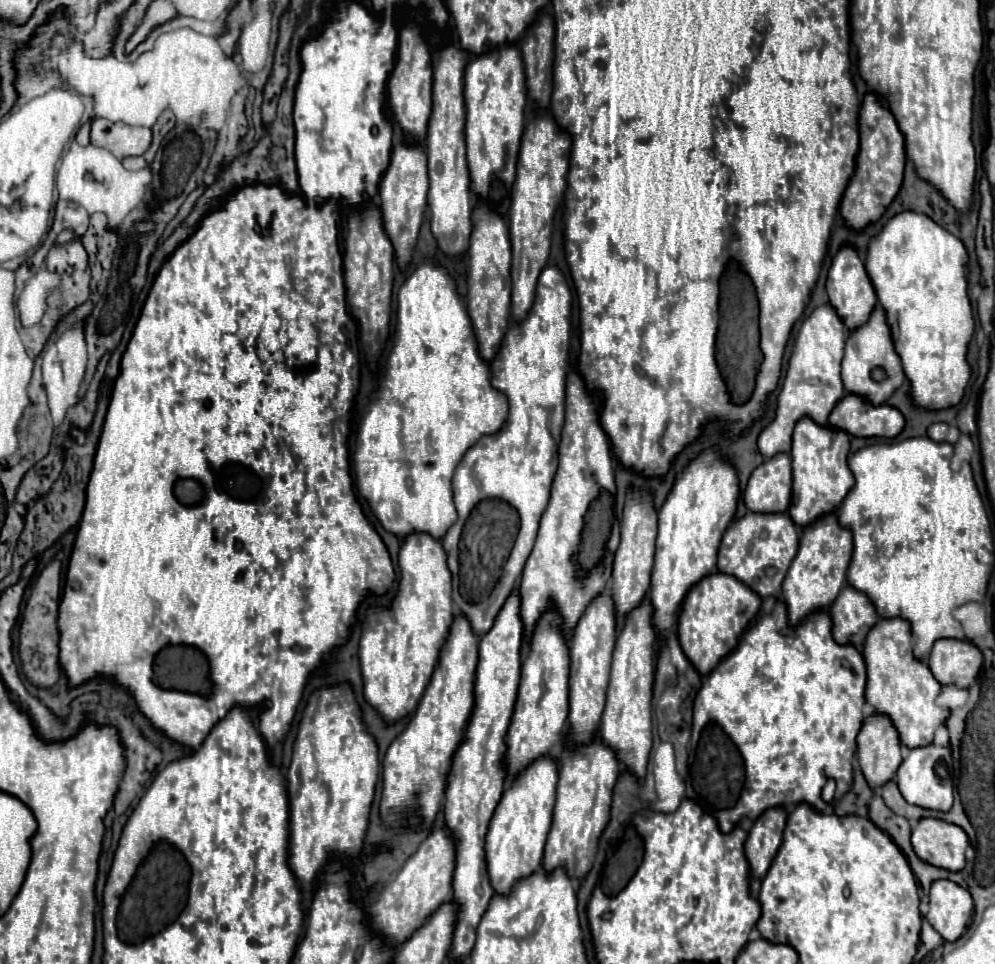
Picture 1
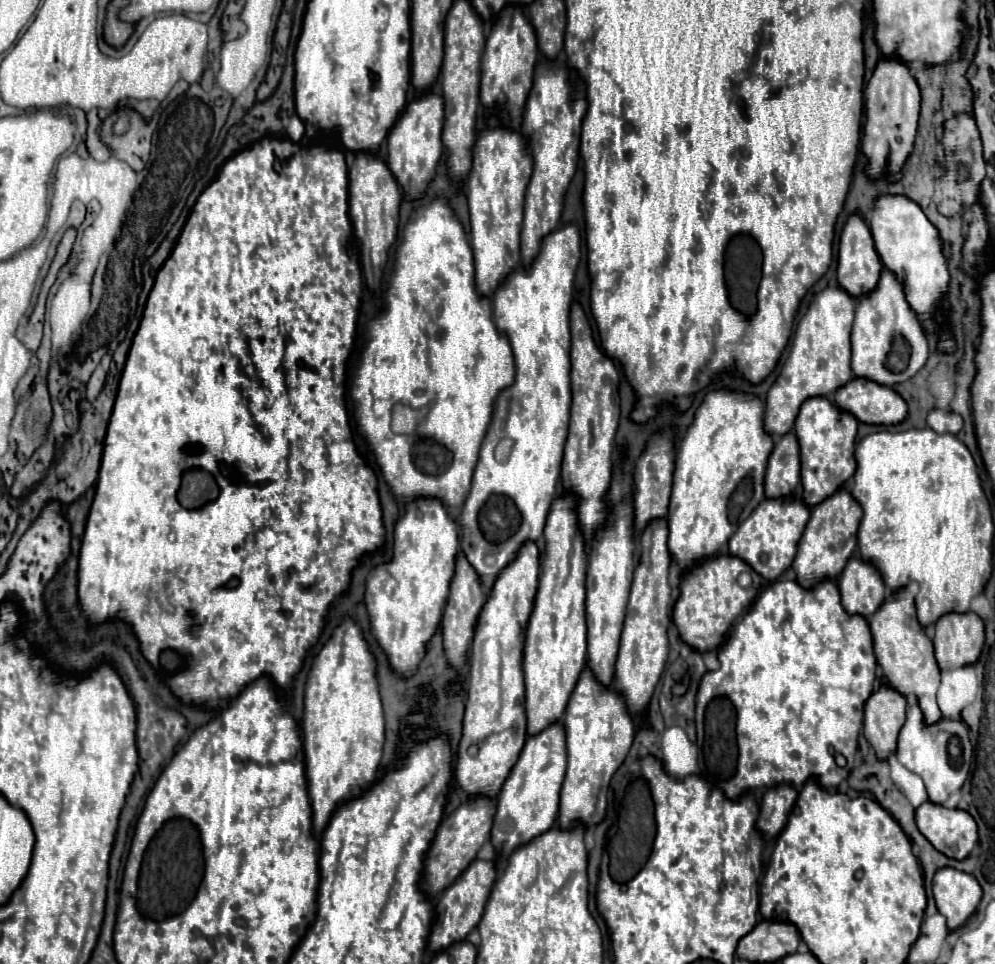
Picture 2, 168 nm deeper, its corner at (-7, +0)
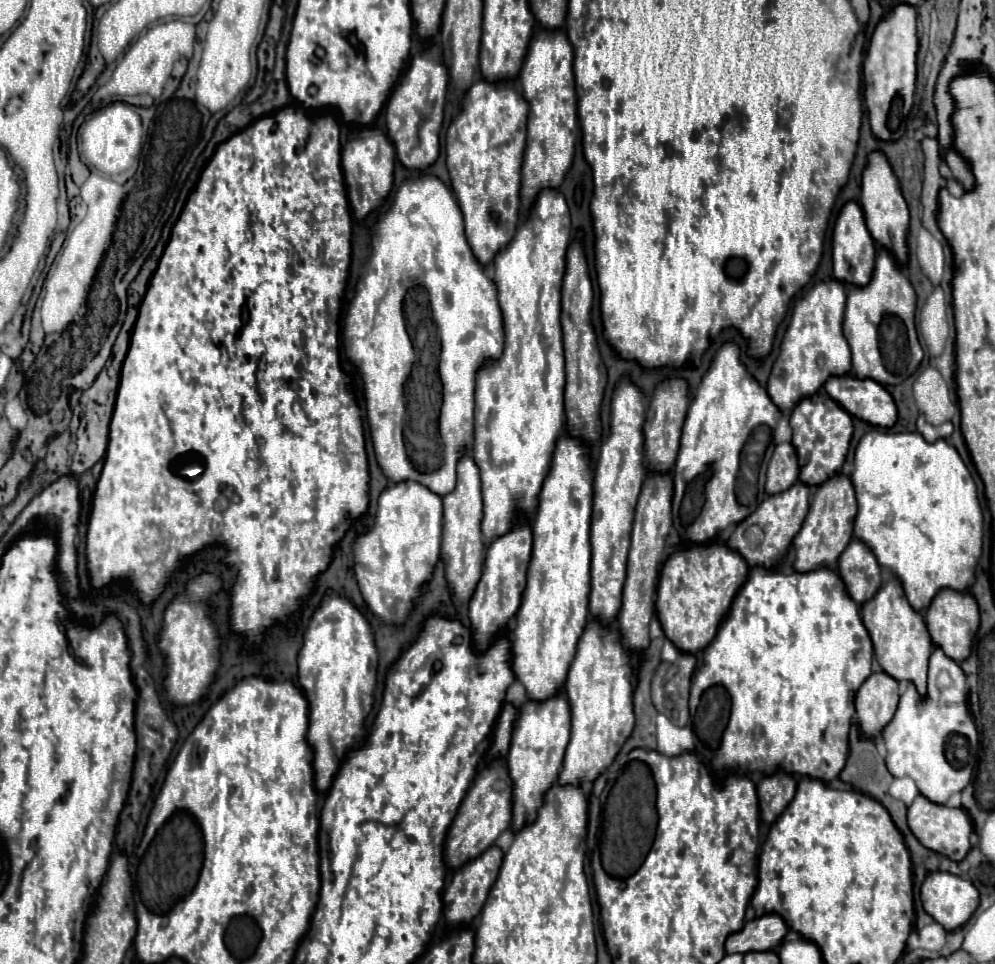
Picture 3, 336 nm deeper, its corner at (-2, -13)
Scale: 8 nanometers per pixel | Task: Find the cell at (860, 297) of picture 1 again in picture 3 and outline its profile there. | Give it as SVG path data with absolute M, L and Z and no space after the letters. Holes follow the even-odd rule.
M848 201L834 225L832 237L832 257L834 257L834 277L848 285L866 285L868 277L872 277L874 259L876 259L876 243L866 229L864 211L856 201Z

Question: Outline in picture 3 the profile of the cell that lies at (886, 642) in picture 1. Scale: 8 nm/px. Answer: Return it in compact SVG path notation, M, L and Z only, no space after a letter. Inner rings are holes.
M894 577L876 591L872 599L862 603L860 607L862 621L870 633L870 639L874 643L874 655L880 665L888 675L896 677L898 681L906 679L912 681L918 689L920 695L926 693L926 673L928 673L928 659L932 653L932 639L926 629L922 613L912 609L908 603L902 583Z

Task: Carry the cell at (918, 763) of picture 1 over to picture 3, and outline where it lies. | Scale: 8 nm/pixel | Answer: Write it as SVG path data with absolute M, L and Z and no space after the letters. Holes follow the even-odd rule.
M934 647L928 669L928 691L922 697L912 683L900 695L898 709L882 729L886 745L886 765L894 777L914 779L918 791L936 803L946 803L950 795L962 791L978 763L978 729L968 707L966 675L958 661Z

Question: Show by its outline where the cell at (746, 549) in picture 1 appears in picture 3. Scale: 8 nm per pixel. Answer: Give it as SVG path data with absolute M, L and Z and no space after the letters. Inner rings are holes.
M802 481L794 483L790 489L782 493L766 497L754 513L750 513L744 521L738 523L736 531L728 539L728 545L736 549L748 561L750 567L778 565L788 545L792 543L794 535L800 531L800 525L804 523L804 517L808 513L808 501L810 501L810 487Z

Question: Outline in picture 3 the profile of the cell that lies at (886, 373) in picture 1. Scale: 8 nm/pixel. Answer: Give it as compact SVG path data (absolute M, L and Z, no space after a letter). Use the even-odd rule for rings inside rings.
M880 247L870 283L864 287L850 285L844 309L842 329L852 351L852 373L856 377L874 379L882 385L898 385L918 369L924 351L914 327L914 309L916 291L906 275L906 267L900 265L888 249ZM892 321L900 321L900 341L898 335L894 339L886 339L886 323Z

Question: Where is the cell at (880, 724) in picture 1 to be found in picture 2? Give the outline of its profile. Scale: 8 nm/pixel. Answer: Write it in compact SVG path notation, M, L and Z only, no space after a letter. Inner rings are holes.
M877 686L865 704L863 736L879 760L897 752L897 738L905 724L907 702L899 692Z

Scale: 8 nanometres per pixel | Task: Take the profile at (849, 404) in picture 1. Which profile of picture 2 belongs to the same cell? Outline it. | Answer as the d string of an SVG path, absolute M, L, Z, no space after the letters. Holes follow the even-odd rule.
M853 378L835 392L835 406L853 414L863 424L891 426L907 418L907 404L891 388L881 388L871 380Z

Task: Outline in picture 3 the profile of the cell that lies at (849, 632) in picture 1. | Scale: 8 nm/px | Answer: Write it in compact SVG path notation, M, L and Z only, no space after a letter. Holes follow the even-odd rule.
M852 539L838 557L838 573L858 605L868 601L882 585L880 565L872 549L860 539Z

